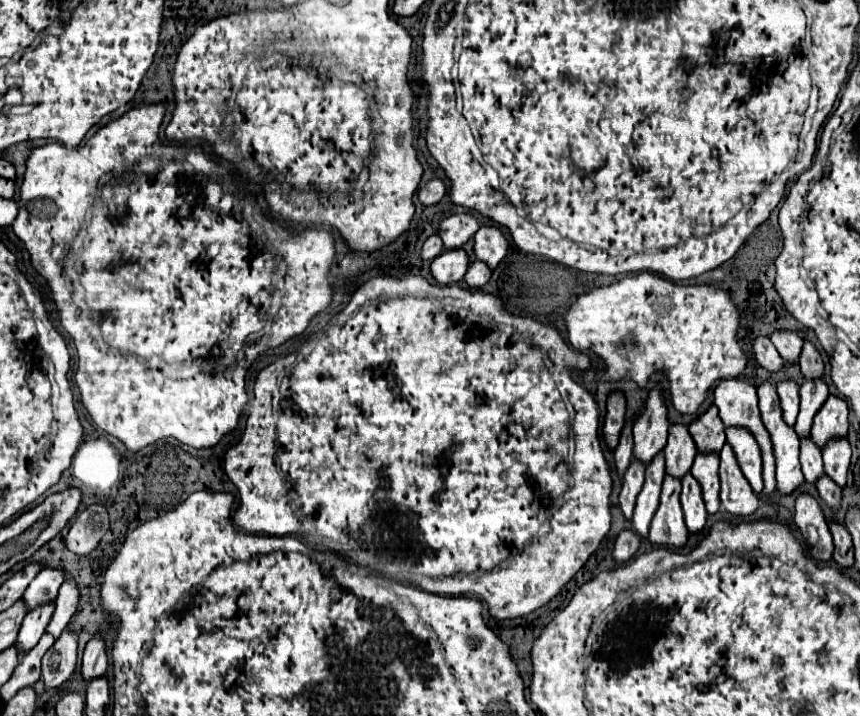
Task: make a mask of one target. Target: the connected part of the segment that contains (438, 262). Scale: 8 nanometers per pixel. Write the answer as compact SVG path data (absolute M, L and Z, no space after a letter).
M450 249L450 251L444 251L442 255L438 255L432 261L430 269L432 269L432 277L436 283L450 285L450 283L462 281L468 267L470 267L468 253L464 249Z

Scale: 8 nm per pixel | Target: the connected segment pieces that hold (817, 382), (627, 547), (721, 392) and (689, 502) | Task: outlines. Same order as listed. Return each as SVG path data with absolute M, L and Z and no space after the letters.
M822 377L820 379L806 379L802 383L802 387L800 387L800 415L794 425L796 433L800 433L800 437L810 433L812 419L818 413L818 409L824 405L828 395L830 395L828 383Z
M632 529L620 531L620 535L616 539L616 545L614 545L614 559L622 563L622 561L634 557L634 553L640 547L640 541L642 541L642 537L636 531L632 531Z
M724 379L718 383L718 387L714 389L714 405L720 409L720 419L724 421L726 427L730 425L742 425L742 427L748 427L754 435L756 435L756 441L762 449L762 475L764 475L764 495L772 493L776 489L776 461L774 461L774 449L772 449L772 441L770 441L770 433L768 429L762 425L762 417L758 413L758 397L756 397L756 387L750 385L748 381L744 379Z
M688 471L682 477L682 493L680 493L680 503L684 509L684 519L686 519L686 527L696 533L702 531L706 525L706 507L704 507L704 499L702 499L702 489L700 483L692 477L692 473Z

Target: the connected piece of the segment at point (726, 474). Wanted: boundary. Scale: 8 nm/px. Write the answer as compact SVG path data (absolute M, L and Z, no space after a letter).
M730 443L720 451L720 483L720 501L730 515L752 515L758 509L758 495L742 475Z

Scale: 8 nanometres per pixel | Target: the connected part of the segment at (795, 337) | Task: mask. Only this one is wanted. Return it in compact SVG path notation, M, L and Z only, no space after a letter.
M774 331L770 335L772 343L776 345L778 353L786 359L786 361L798 361L798 353L802 349L802 337L796 331Z

